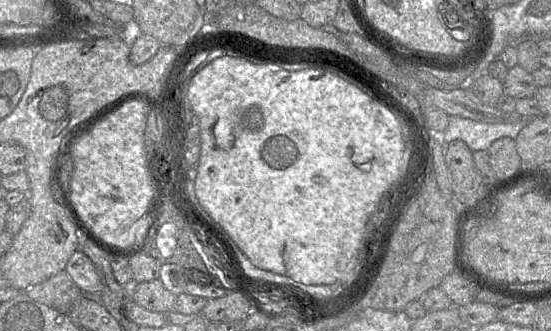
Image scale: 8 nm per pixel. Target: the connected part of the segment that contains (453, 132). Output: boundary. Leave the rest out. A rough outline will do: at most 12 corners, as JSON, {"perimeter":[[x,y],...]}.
{"perimeter":[[450,116],[444,144],[462,140],[487,151],[501,137],[515,140],[523,117],[491,123]]}

